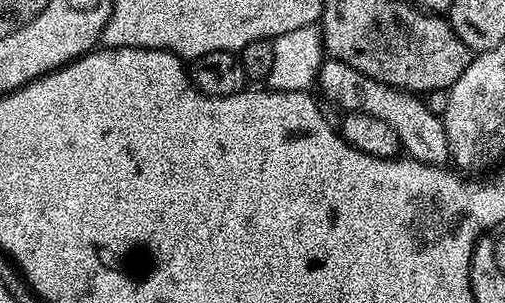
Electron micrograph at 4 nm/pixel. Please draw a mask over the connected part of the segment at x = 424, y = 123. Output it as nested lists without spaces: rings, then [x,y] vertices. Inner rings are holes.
[[[329,58],[324,59],[318,71],[316,88],[322,91],[332,103],[339,104],[343,113],[363,112],[372,118],[380,118],[388,122],[388,126],[396,130],[401,151],[409,159],[421,164],[439,166],[445,165],[451,159],[448,134],[444,130],[441,115],[433,112],[422,101],[425,99],[419,98],[415,93],[403,92],[401,88],[393,88],[370,80],[364,74],[360,74],[360,70]]]

